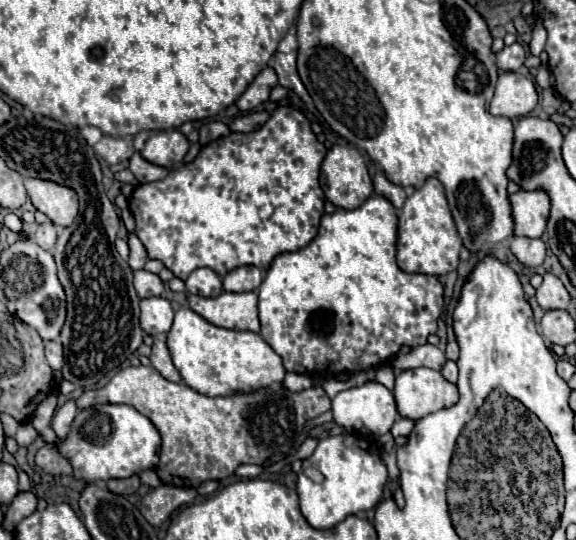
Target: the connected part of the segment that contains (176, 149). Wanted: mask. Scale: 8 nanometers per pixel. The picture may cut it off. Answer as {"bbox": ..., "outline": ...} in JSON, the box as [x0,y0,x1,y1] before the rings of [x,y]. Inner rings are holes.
{"bbox":[140,130,188,168],"outline":[[[168,130],[168,132],[156,132],[146,140],[144,150],[140,152],[148,162],[172,168],[180,164],[188,152],[188,140],[180,130]]]}

